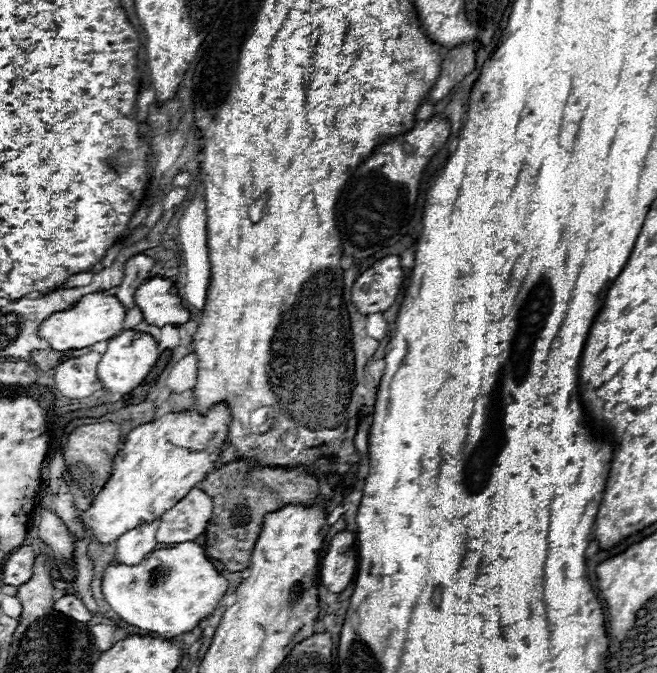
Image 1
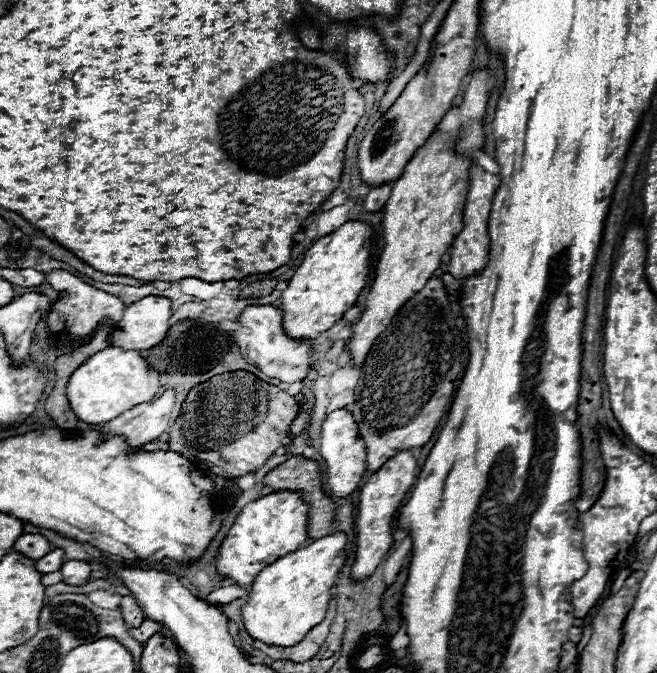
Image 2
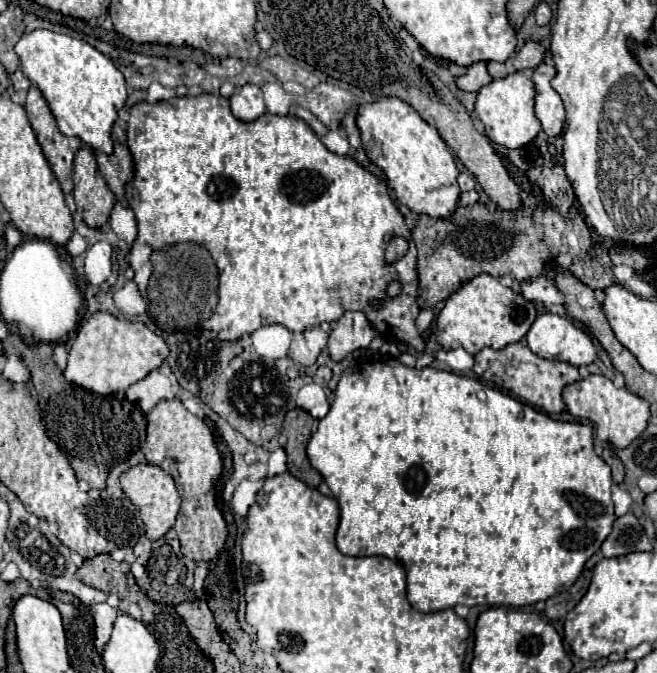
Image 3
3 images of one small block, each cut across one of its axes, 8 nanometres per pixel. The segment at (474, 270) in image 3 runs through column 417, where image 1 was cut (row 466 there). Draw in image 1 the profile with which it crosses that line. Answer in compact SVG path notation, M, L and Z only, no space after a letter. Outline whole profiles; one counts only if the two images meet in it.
M230 462L230 464L224 464L222 468L210 472L206 476L206 480L202 480L198 484L200 490L208 492L208 496L212 496L212 520L208 522L208 528L206 528L206 554L210 554L212 558L220 560L226 570L230 572L242 572L250 566L250 556L252 556L252 550L254 550L254 544L260 536L260 530L262 530L262 522L264 522L264 516L268 512L274 512L274 510L280 510L282 506L286 504L302 504L302 506L314 506L316 500L318 500L318 482L304 474L302 468L296 468L296 470L282 470L282 468L256 468L252 474L248 472L248 466L250 462Z

